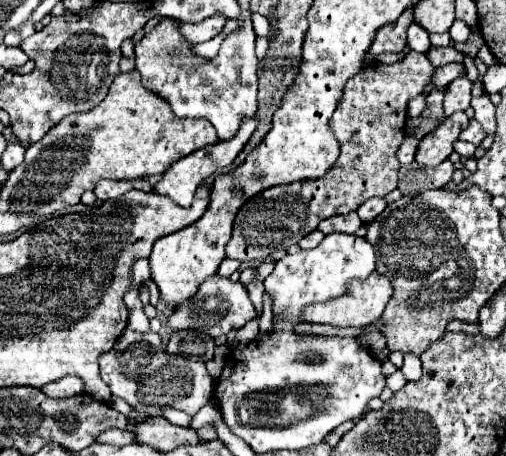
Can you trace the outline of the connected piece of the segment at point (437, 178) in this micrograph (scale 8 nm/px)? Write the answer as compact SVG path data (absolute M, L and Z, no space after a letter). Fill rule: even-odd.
M444 159L438 167L400 167L398 171L398 189L402 195L418 195L428 189L444 187L454 173L454 163Z

